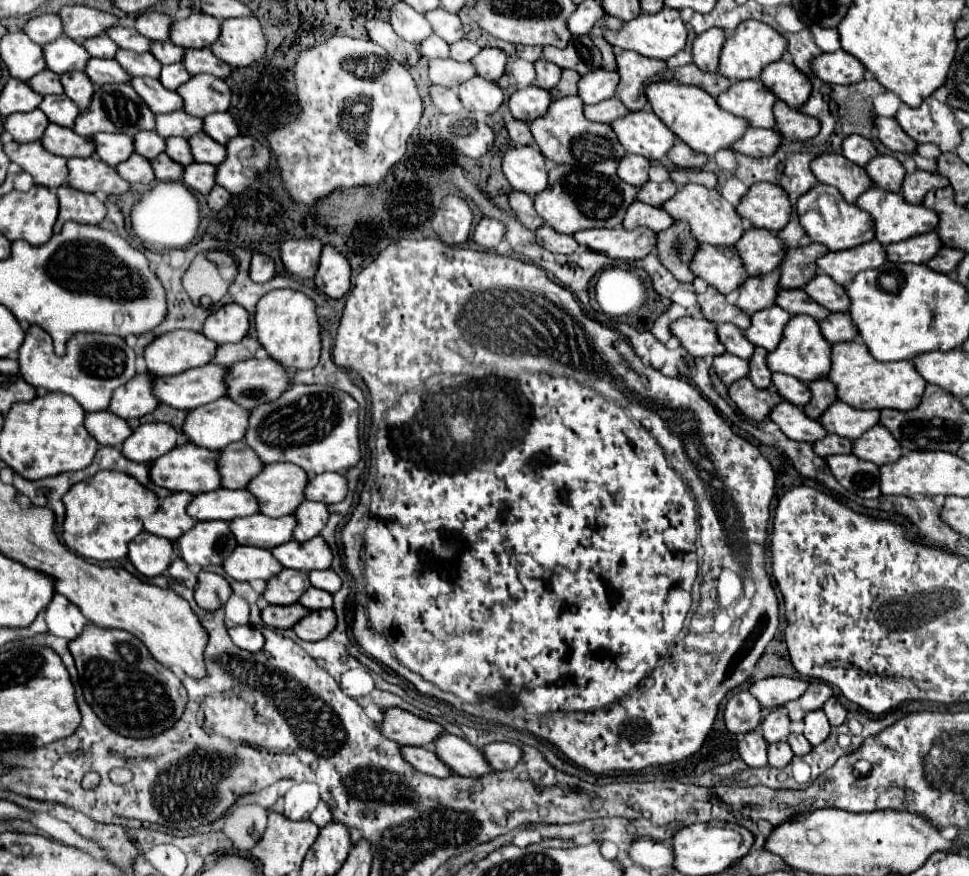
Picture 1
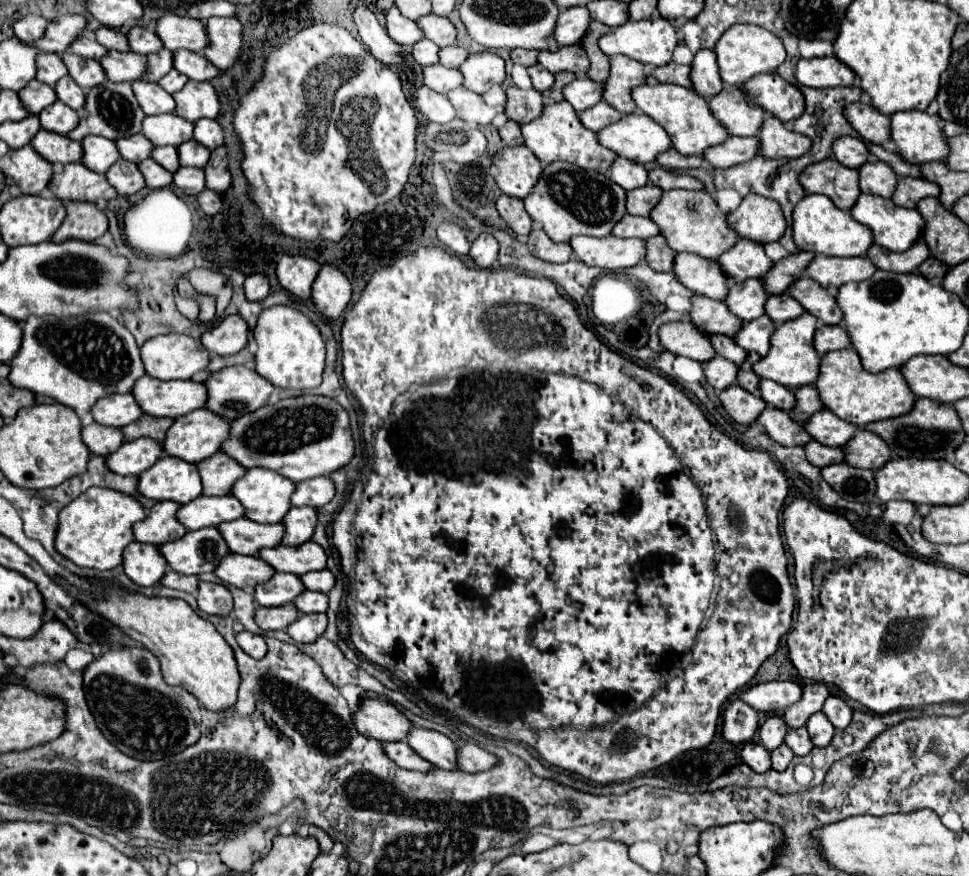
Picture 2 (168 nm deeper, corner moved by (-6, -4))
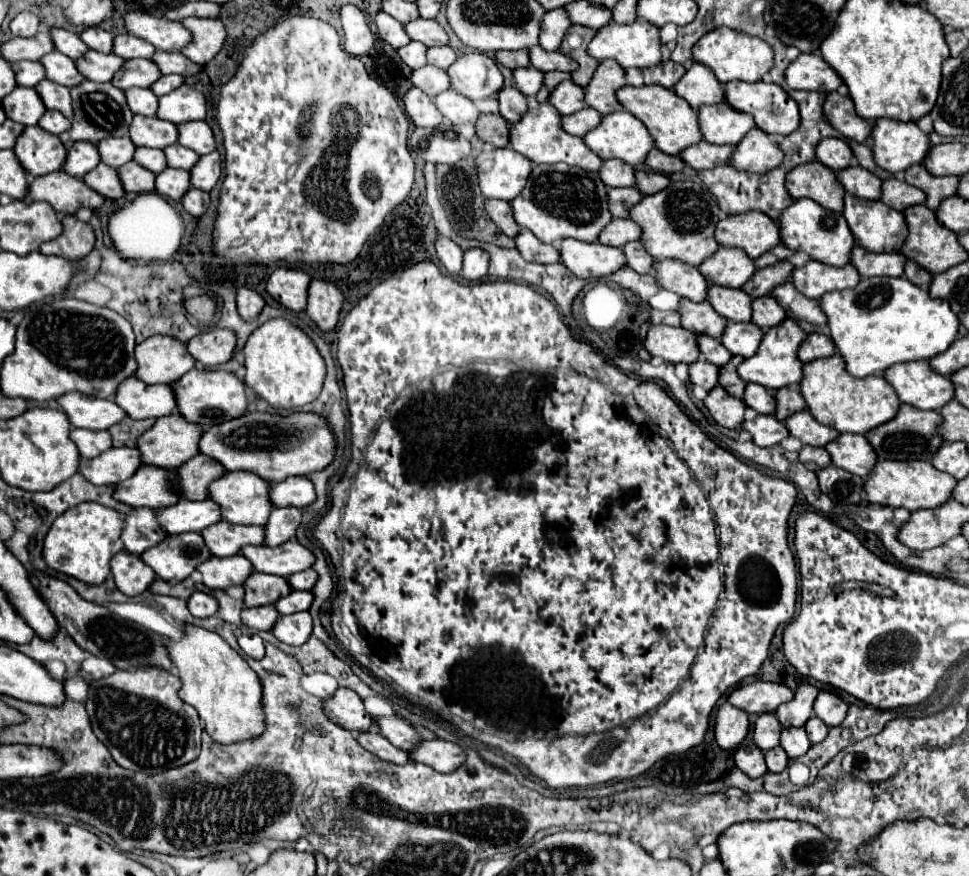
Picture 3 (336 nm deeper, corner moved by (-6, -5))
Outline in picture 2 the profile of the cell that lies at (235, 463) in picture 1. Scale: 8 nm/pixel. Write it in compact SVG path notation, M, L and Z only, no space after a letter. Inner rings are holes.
M217 452L197 464L201 482L203 482L203 494L205 496L225 496L231 494L233 484L247 472L247 468L241 468L235 460L229 460L223 452Z

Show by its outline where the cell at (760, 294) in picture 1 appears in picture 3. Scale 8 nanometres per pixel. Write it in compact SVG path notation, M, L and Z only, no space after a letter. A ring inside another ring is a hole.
M715 285L707 291L707 301L721 317L729 321L751 321L751 297L747 297L747 293L743 293L741 289Z

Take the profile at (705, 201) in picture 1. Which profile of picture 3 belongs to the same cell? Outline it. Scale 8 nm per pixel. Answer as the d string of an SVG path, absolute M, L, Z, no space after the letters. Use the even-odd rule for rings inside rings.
M673 181L663 191L643 197L629 211L629 219L641 227L641 243L653 259L679 259L697 267L719 249L713 237L719 221L719 205L697 181Z

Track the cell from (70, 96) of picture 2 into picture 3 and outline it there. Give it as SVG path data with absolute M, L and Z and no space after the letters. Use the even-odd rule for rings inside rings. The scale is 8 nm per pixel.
M49 79L41 81L39 85L35 85L35 91L39 93L39 97L43 99L43 105L51 111L59 111L63 113L67 119L73 117L73 109L71 109L71 97L69 97L69 89L63 85L57 85Z

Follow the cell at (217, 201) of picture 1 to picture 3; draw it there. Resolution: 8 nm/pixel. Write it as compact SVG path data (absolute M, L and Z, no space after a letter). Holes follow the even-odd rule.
M191 187L191 189L183 195L181 203L183 203L183 209L185 209L189 215L201 217L201 215L207 211L207 207L209 207L209 193Z

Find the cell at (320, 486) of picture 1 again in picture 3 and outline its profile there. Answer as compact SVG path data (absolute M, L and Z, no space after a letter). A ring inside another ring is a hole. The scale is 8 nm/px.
M289 477L269 487L269 499L275 507L307 507L315 501L313 483L307 477Z

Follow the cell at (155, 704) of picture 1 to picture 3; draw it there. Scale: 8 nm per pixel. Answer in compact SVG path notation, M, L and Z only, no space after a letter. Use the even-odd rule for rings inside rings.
M139 667L137 671L117 669L89 687L87 713L93 733L109 749L117 765L155 775L197 759L203 727L197 711L179 699L179 689L181 681L159 667Z

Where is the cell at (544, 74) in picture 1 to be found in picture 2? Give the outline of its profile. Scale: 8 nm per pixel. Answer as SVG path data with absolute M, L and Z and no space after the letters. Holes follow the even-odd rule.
M541 64L531 66L531 68L529 68L529 74L531 74L531 80L533 80L533 88L535 88L535 90L545 92L545 90L549 90L549 88L553 86L555 76L553 76L549 70L541 68Z

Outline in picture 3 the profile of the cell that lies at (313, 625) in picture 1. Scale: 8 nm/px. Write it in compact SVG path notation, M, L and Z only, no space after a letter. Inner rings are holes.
M301 611L301 613L293 613L293 615L285 615L279 617L277 623L273 625L271 633L285 645L303 645L313 629L313 619L309 615L309 611Z

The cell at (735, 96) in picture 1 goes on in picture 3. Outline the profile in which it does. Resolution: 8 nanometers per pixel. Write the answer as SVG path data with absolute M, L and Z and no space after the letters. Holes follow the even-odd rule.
M727 103L699 107L697 119L703 141L717 145L737 145L755 127L751 115L735 111Z

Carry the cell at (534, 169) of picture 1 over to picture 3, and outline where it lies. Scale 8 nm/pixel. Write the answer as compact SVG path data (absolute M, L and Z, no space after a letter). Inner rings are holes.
M511 147L483 151L475 159L479 189L485 199L503 199L513 201L517 193L525 187L525 181L531 173L531 161L521 157Z

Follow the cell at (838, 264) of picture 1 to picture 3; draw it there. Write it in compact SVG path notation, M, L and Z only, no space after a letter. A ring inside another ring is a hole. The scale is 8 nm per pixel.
M807 261L803 267L797 267L791 273L791 283L799 293L809 299L819 299L821 293L827 291L841 291L857 285L861 277L853 265L831 267L819 261Z

